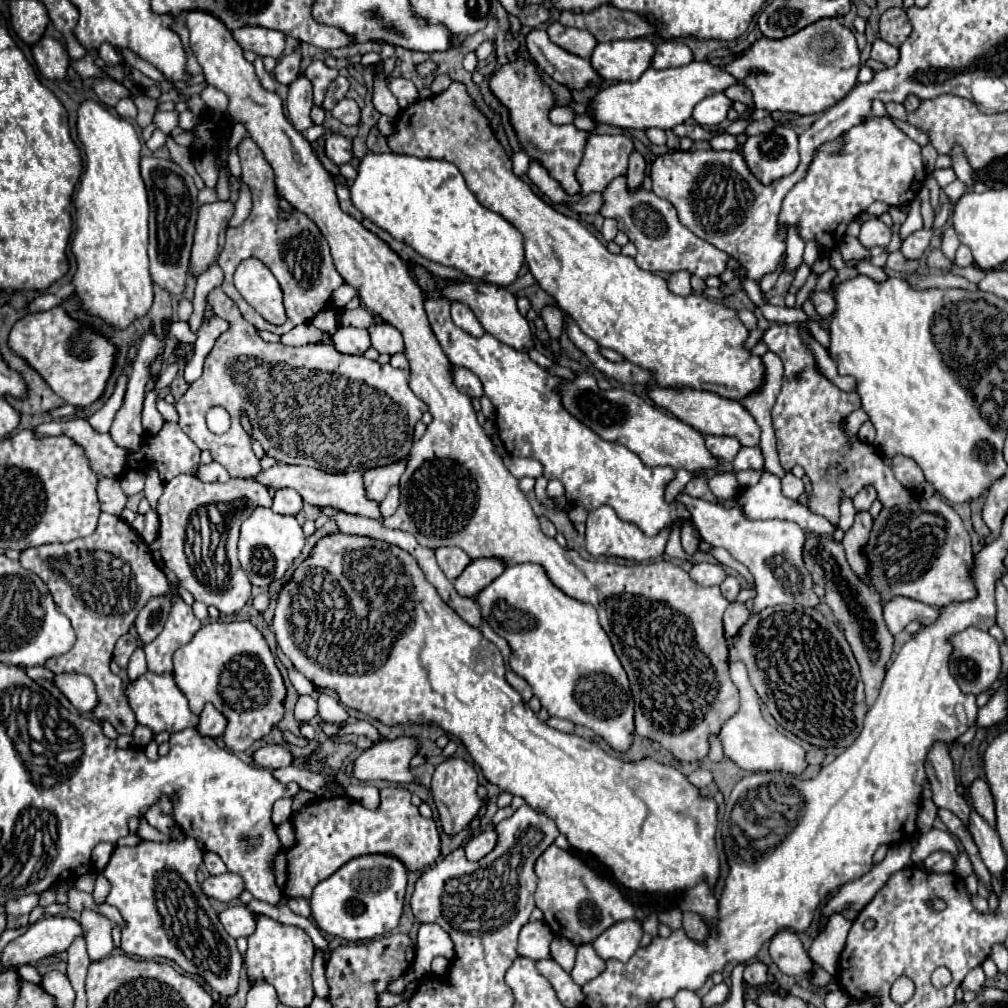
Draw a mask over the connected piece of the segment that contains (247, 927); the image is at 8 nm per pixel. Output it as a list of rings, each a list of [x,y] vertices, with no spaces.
[[[244,905],[236,907],[226,907],[224,911],[218,913],[220,923],[224,925],[226,933],[234,939],[238,937],[250,937],[254,933],[254,913],[246,909]]]

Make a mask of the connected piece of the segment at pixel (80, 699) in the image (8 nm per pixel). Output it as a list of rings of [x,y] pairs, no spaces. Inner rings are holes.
[[[64,673],[54,677],[54,685],[68,697],[68,701],[80,711],[90,713],[98,705],[94,681],[82,673]]]

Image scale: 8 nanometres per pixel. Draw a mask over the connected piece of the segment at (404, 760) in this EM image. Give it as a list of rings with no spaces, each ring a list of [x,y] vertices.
[[[400,735],[396,739],[382,739],[374,743],[370,749],[366,749],[356,761],[354,761],[354,777],[362,781],[392,781],[392,783],[412,783],[414,775],[408,771],[410,769],[410,759],[418,753],[420,741],[416,737]]]

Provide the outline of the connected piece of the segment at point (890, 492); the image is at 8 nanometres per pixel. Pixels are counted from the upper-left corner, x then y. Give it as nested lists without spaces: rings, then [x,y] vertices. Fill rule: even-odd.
[[[806,323],[792,325],[772,325],[766,329],[762,341],[772,353],[776,353],[784,363],[784,383],[782,391],[772,409],[776,443],[780,463],[786,471],[794,465],[804,467],[812,481],[812,493],[798,497],[798,503],[808,507],[812,513],[826,517],[832,525],[840,521],[842,497],[854,499],[864,487],[874,487],[878,491],[878,501],[884,507],[894,507],[914,501],[918,495],[906,489],[892,473],[892,469],[882,461],[880,451],[874,445],[860,443],[856,435],[848,437],[844,429],[844,419],[862,407],[858,393],[844,393],[832,385],[818,369],[814,355],[808,351],[800,337],[800,329],[808,329]]]

